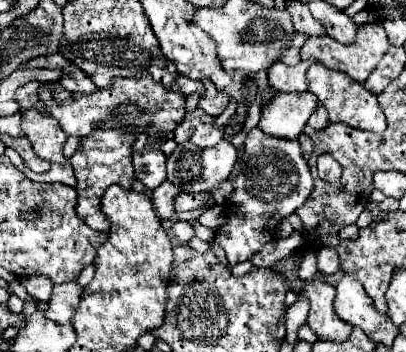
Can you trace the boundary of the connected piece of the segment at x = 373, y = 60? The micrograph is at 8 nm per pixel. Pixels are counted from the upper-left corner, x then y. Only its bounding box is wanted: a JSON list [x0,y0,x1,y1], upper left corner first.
[301,22,389,82]

